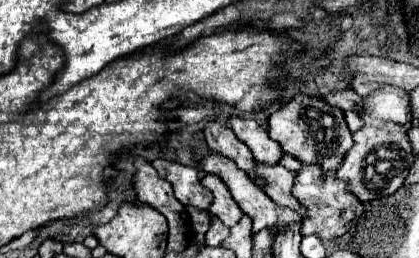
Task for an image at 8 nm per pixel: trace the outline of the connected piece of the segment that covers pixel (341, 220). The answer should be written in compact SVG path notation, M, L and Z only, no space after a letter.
M305 164L295 178L295 186L293 186L293 194L295 198L303 204L303 208L307 210L307 216L303 220L301 226L301 234L317 234L321 240L333 240L343 236L349 228L355 226L355 222L359 220L359 216L363 214L363 204L347 192L347 184L337 180L335 174L323 178L321 174L321 166L319 164Z

